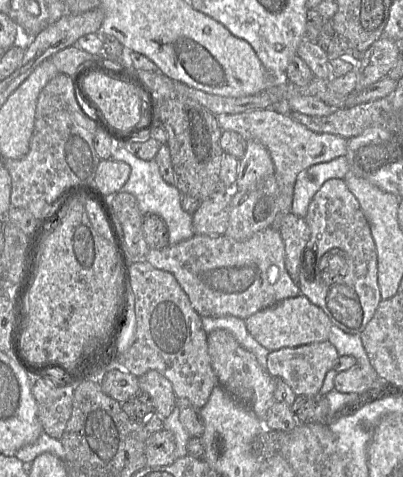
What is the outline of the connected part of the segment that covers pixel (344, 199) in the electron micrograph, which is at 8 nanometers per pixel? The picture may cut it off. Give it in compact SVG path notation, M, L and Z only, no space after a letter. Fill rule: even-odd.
M330 179L313 197L305 219L310 230L306 249L308 255L316 257L316 266L306 271L306 262L301 262L300 295L322 309L334 326L345 333L360 336L381 302L377 250L360 204L343 180ZM331 249L340 249L348 256L345 274L332 272L328 266L320 270L319 263L323 255Z

